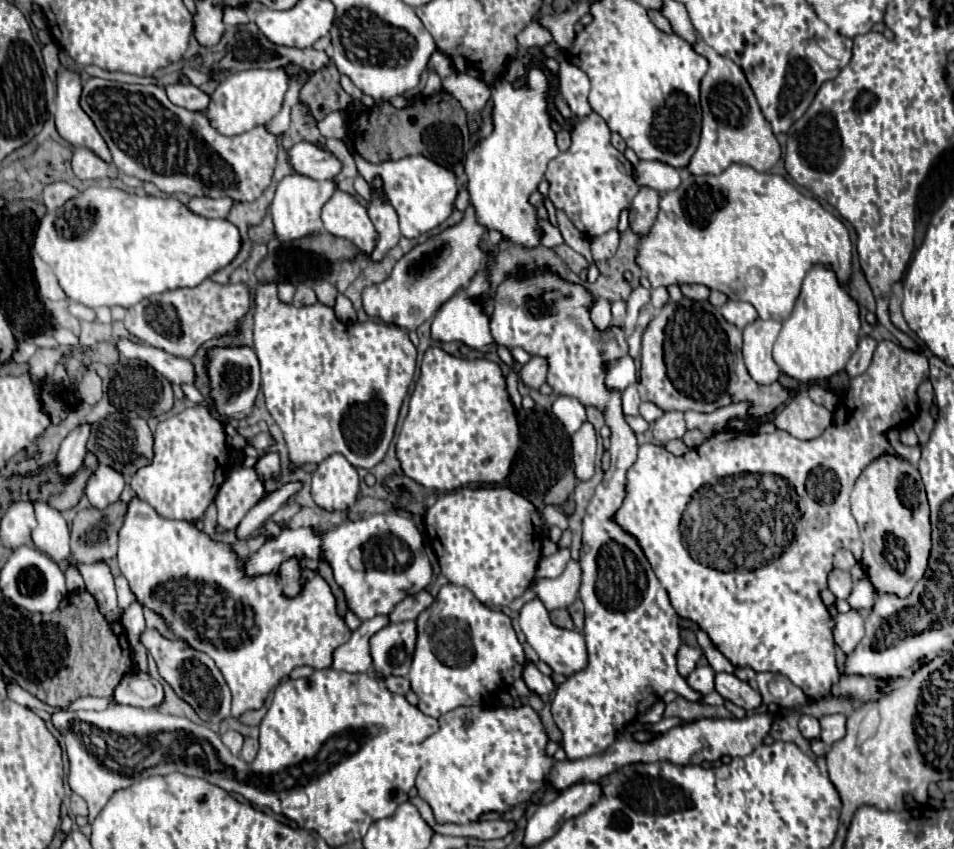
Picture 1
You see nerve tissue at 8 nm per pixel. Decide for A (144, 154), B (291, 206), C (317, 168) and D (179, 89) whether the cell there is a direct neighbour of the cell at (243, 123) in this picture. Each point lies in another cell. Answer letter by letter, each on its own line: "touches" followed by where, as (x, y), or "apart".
A: touches (228, 135)
B: apart
C: apart
D: touches (209, 103)

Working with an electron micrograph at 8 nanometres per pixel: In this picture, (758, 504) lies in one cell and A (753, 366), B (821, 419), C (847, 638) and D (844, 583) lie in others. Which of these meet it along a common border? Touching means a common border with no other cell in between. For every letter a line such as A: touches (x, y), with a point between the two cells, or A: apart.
A: apart
B: touches (798, 437)
C: touches (831, 631)
D: touches (827, 576)

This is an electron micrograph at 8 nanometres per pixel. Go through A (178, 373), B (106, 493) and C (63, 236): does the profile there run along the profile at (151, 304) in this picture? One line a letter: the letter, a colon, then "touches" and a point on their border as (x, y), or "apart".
A: touches (165, 350)
B: apart
C: touches (168, 290)

